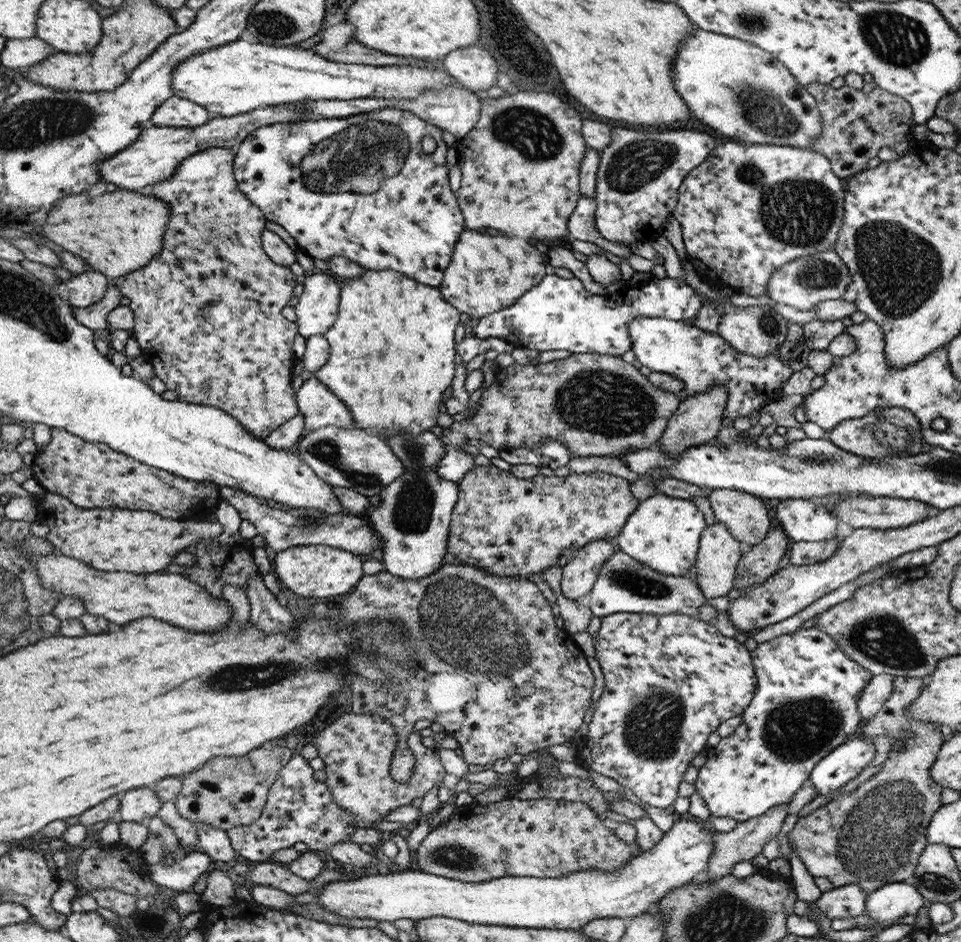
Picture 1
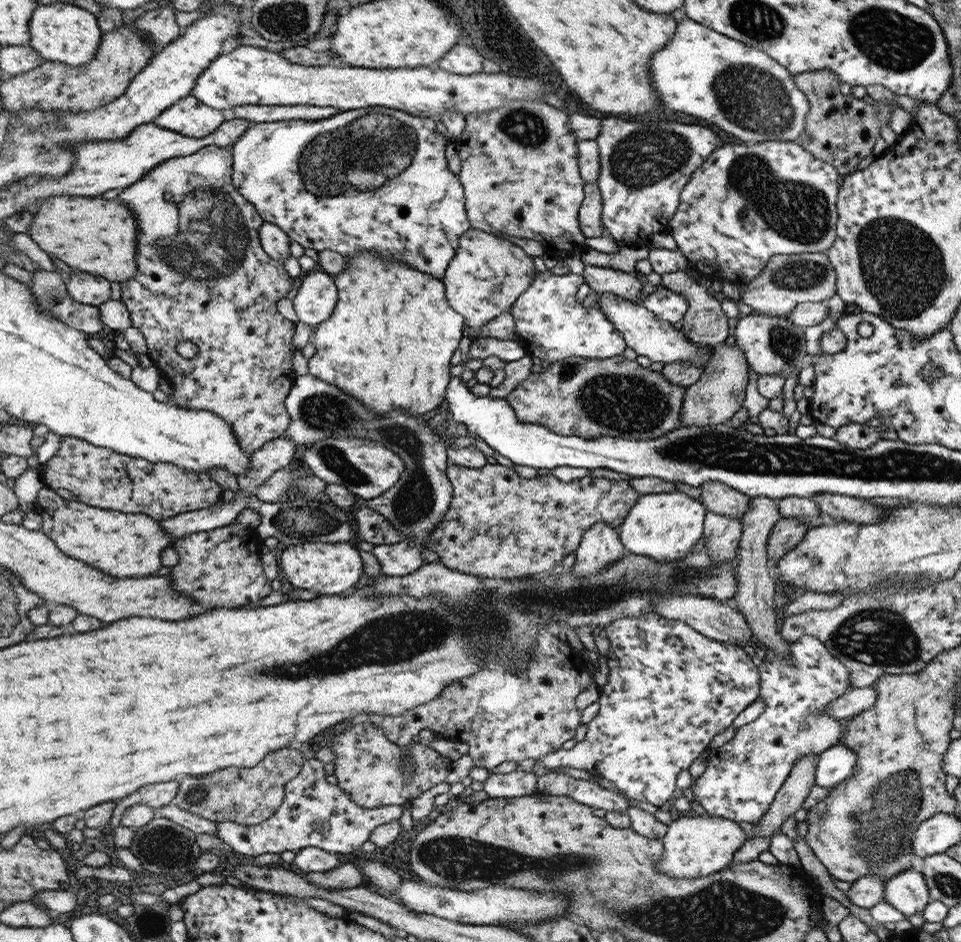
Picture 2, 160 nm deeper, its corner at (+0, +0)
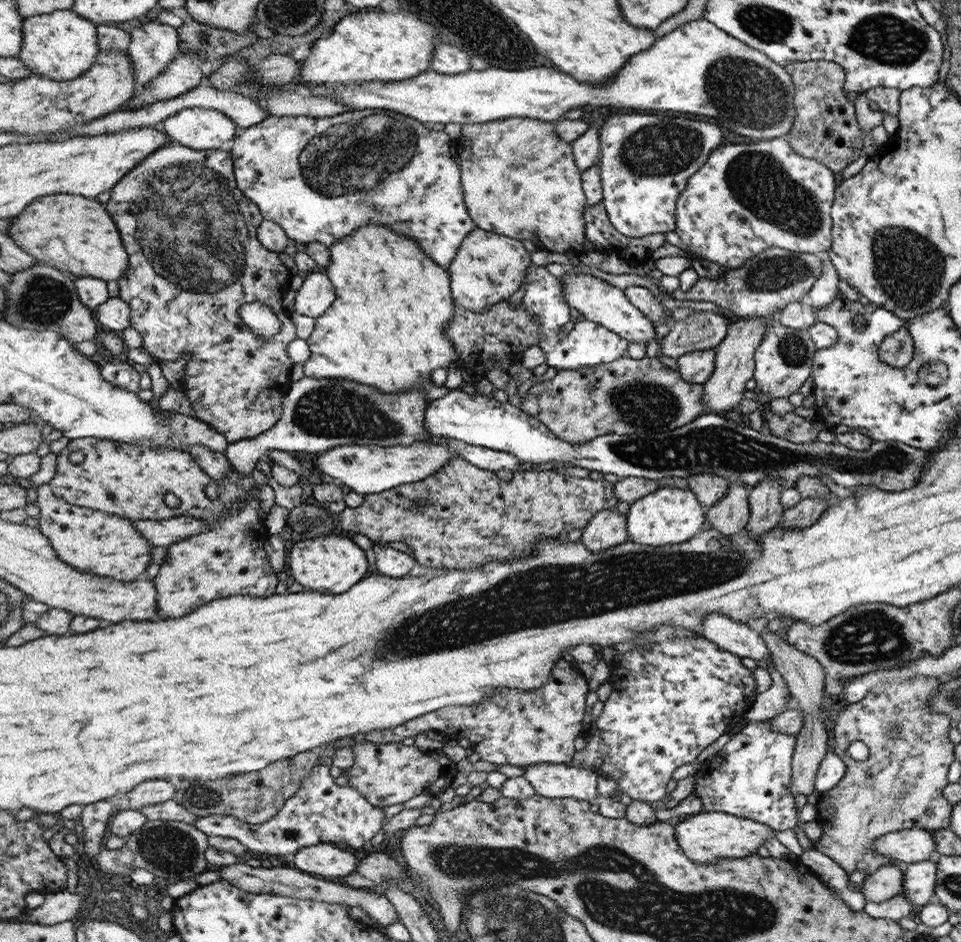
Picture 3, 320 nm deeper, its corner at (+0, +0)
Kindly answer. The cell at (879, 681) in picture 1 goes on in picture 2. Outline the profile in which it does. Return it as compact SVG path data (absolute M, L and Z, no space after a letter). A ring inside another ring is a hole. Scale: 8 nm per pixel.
M871 686L848 690L825 706L825 712L838 720L850 718L868 710L876 700L877 692Z

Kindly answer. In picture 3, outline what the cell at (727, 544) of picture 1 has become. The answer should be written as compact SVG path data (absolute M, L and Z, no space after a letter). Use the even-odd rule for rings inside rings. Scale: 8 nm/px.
M730 482L728 495L707 510L707 518L725 536L738 534L750 518L749 491L745 484Z

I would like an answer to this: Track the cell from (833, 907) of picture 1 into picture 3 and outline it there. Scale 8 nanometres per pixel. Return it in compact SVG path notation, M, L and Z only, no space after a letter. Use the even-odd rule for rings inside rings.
M884 865L870 873L862 884L861 892L868 901L885 901L904 890L904 867Z

